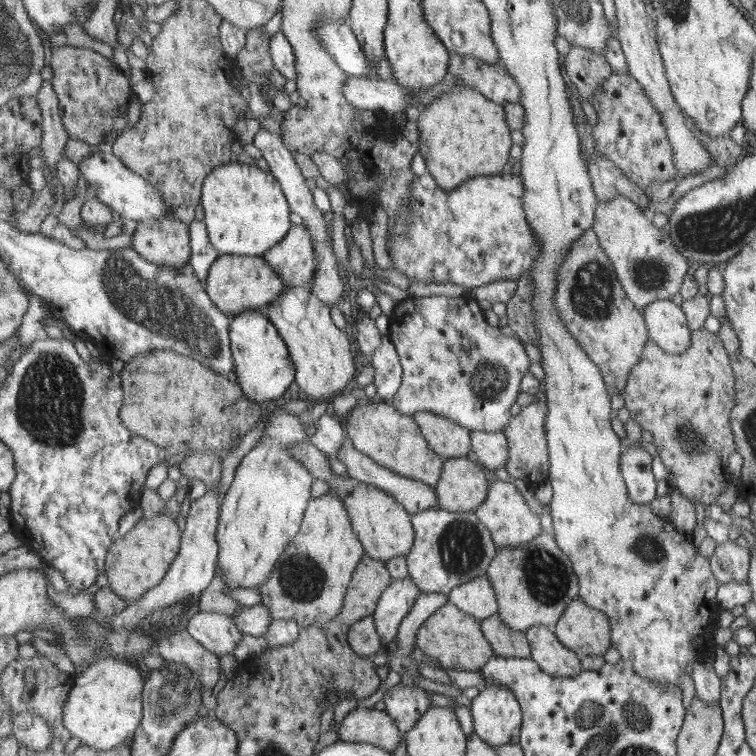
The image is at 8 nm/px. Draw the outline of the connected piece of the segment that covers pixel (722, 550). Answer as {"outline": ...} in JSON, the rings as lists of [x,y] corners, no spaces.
{"outline":[[[725,542],[714,548],[713,557],[709,560],[712,560],[713,574],[719,584],[725,584],[729,580],[735,580],[735,582],[747,580],[749,562],[751,561],[748,546],[741,547]]]}

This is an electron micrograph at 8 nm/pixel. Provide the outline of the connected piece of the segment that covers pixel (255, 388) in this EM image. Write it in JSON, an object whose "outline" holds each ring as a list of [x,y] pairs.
{"outline":[[[253,309],[235,315],[230,322],[230,339],[234,372],[247,398],[257,403],[275,400],[281,398],[289,386],[296,382],[296,368],[289,347],[265,311]]]}

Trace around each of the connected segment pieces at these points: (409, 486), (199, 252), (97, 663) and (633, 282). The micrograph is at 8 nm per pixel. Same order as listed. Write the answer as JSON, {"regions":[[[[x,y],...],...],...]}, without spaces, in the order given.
{"regions":[[[[348,436],[345,437],[345,441],[343,441],[341,449],[339,449],[338,459],[344,464],[346,473],[352,478],[375,485],[375,487],[390,493],[411,515],[433,509],[435,505],[439,508],[435,488],[429,484],[425,484],[425,482],[421,482],[421,480],[411,480],[411,478],[401,476],[401,474],[397,474],[397,472],[381,466],[369,457],[369,455],[359,451],[353,444],[353,440]]],[[[194,220],[189,224],[189,228],[192,248],[190,264],[193,266],[199,280],[201,280],[201,284],[205,286],[207,278],[209,278],[209,270],[221,254],[213,247],[207,232],[207,223],[204,220]]],[[[109,658],[95,660],[75,676],[75,686],[65,704],[65,727],[81,744],[108,751],[125,742],[138,730],[144,717],[144,686],[141,672],[133,662]]],[[[617,196],[609,202],[598,202],[594,229],[603,250],[610,256],[622,288],[637,308],[644,310],[658,300],[671,300],[686,278],[687,262],[673,246],[667,232],[655,226],[652,217],[627,196]]]]}

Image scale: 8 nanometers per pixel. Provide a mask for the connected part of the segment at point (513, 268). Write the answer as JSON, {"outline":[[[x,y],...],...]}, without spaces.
{"outline":[[[424,172],[411,184],[413,218],[397,218],[397,226],[388,242],[389,256],[393,268],[401,271],[411,281],[450,282],[468,290],[486,284],[512,280],[517,281],[523,273],[530,271],[533,262],[541,254],[541,241],[533,233],[527,211],[525,211],[525,181],[520,173],[503,172],[493,176],[477,176],[455,190],[443,190],[434,176]]]}

